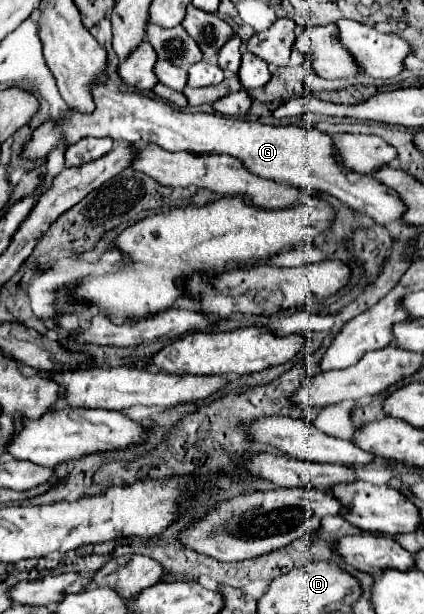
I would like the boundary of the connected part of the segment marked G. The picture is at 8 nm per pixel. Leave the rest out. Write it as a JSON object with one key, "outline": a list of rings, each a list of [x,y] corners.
{"outline":[[[105,84],[93,88],[93,100],[97,104],[93,114],[67,110],[65,122],[47,122],[37,128],[31,140],[25,144],[23,156],[31,160],[47,156],[59,146],[61,140],[65,140],[65,144],[69,146],[83,136],[107,136],[115,144],[157,144],[169,152],[185,150],[191,154],[229,154],[233,158],[239,158],[249,172],[255,172],[261,178],[289,180],[303,188],[327,192],[349,204],[355,212],[367,214],[381,226],[403,220],[403,214],[407,212],[407,206],[395,190],[377,182],[373,176],[359,174],[347,168],[331,136],[321,130],[305,130],[301,126],[265,126],[259,122],[235,120],[221,114],[189,114],[175,110],[175,106],[159,98],[149,98],[137,92],[117,92]]]}

